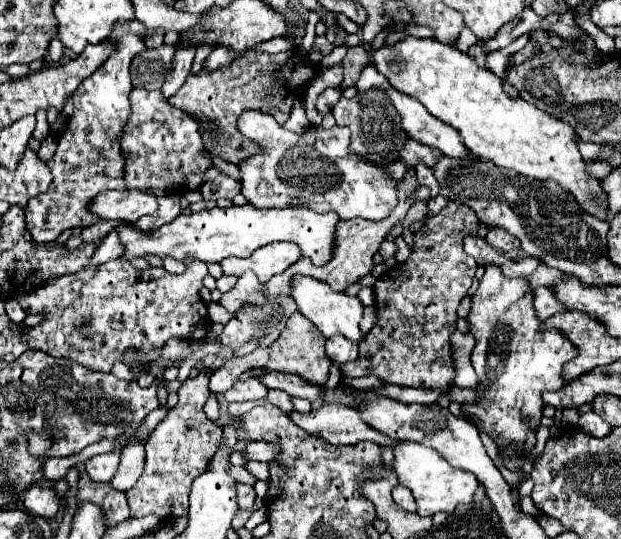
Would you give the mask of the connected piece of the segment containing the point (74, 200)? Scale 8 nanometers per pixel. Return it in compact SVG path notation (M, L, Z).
M136 19L128 23L116 23L116 31L112 31L112 37L108 37L108 41L114 43L112 55L106 59L104 65L100 65L100 69L84 79L72 95L74 115L58 137L58 149L54 157L48 161L54 181L46 195L30 199L26 207L26 229L34 243L52 243L66 229L96 223L98 217L94 217L86 209L94 195L108 189L126 189L120 137L130 115L130 63L134 55L146 49L144 39L140 39L140 35L144 33L146 27L140 25Z

